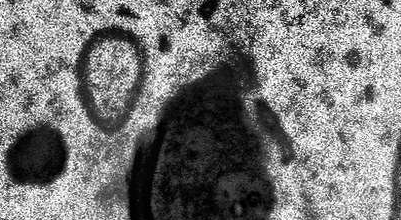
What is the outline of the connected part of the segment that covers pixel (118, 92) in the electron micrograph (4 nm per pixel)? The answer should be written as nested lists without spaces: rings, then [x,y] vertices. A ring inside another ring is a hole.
[[[107,35],[99,38],[87,50],[83,61],[83,91],[97,120],[110,122],[117,119],[130,109],[131,101],[139,90],[140,80],[143,78],[143,58],[131,38],[123,35]]]

